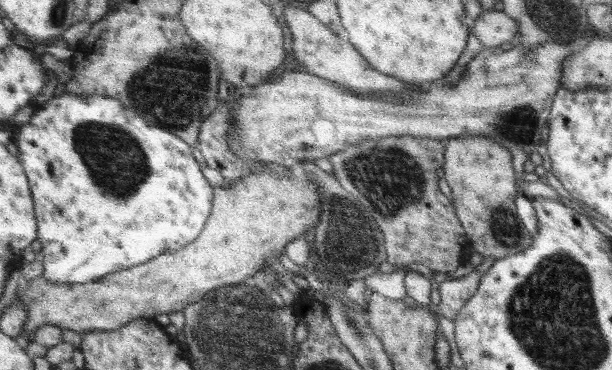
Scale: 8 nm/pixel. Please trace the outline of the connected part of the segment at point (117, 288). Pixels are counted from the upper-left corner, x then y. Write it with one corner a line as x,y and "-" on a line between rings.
271,162
264,171
256,171
242,177
237,183
229,183
215,188
212,215
208,217
203,231
195,241
177,251
162,253
144,264
102,277
89,283
52,284
43,276
23,283
25,289
17,295
28,310
25,333
36,333
44,325
57,325
61,329
70,329
80,335
87,332
103,332
115,330
137,318
154,319
160,313
182,311
189,304
204,299
212,289
231,284
246,283
254,273
260,272
267,257
278,257
285,252
285,247
293,240
304,236
312,226
320,221
324,199
321,190
317,190
316,182
308,175
297,177
290,168

